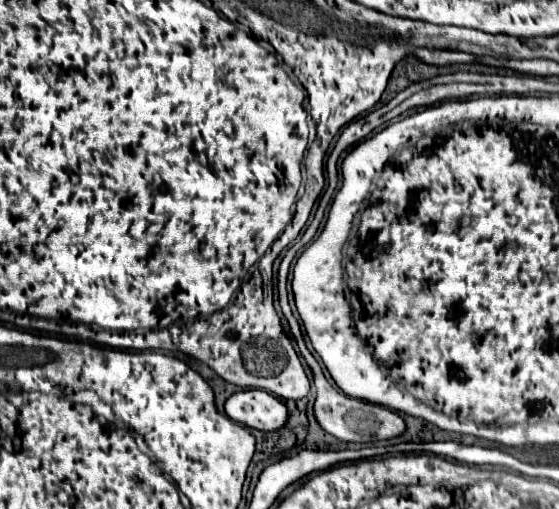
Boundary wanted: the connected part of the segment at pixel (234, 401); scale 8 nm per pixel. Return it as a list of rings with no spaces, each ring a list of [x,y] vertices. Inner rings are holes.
[[[242,390],[232,394],[226,404],[226,416],[256,430],[278,430],[286,424],[286,406],[264,390]]]

